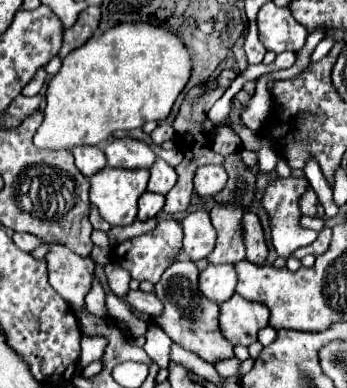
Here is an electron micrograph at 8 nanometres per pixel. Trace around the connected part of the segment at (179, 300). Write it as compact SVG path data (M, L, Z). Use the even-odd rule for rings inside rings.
M188 259L176 261L164 271L160 281L156 283L156 295L164 303L164 313L156 317L156 323L168 333L168 337L174 343L200 355L208 363L232 357L234 355L232 345L224 341L218 329L218 305L210 305L210 301L204 301L204 297L200 297L196 281L198 281L198 269Z

